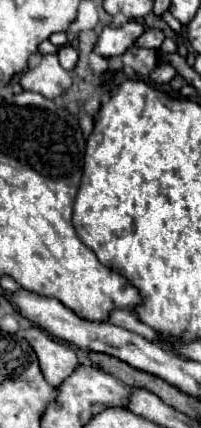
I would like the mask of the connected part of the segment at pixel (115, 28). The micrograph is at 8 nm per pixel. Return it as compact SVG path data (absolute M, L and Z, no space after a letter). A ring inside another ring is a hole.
M130 20L126 24L108 24L102 34L98 36L96 44L94 44L94 52L98 56L104 56L104 58L112 58L112 56L118 56L122 52L126 52L134 40L144 32L144 26Z

